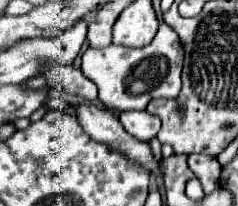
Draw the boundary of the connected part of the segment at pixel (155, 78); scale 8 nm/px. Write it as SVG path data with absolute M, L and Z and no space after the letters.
M160 24L158 34L148 46L142 48L124 48L110 44L110 48L88 48L82 56L82 72L98 86L100 102L110 110L146 110L146 104L154 98L176 98L180 92L180 70L182 70L182 44L180 38L168 24Z

